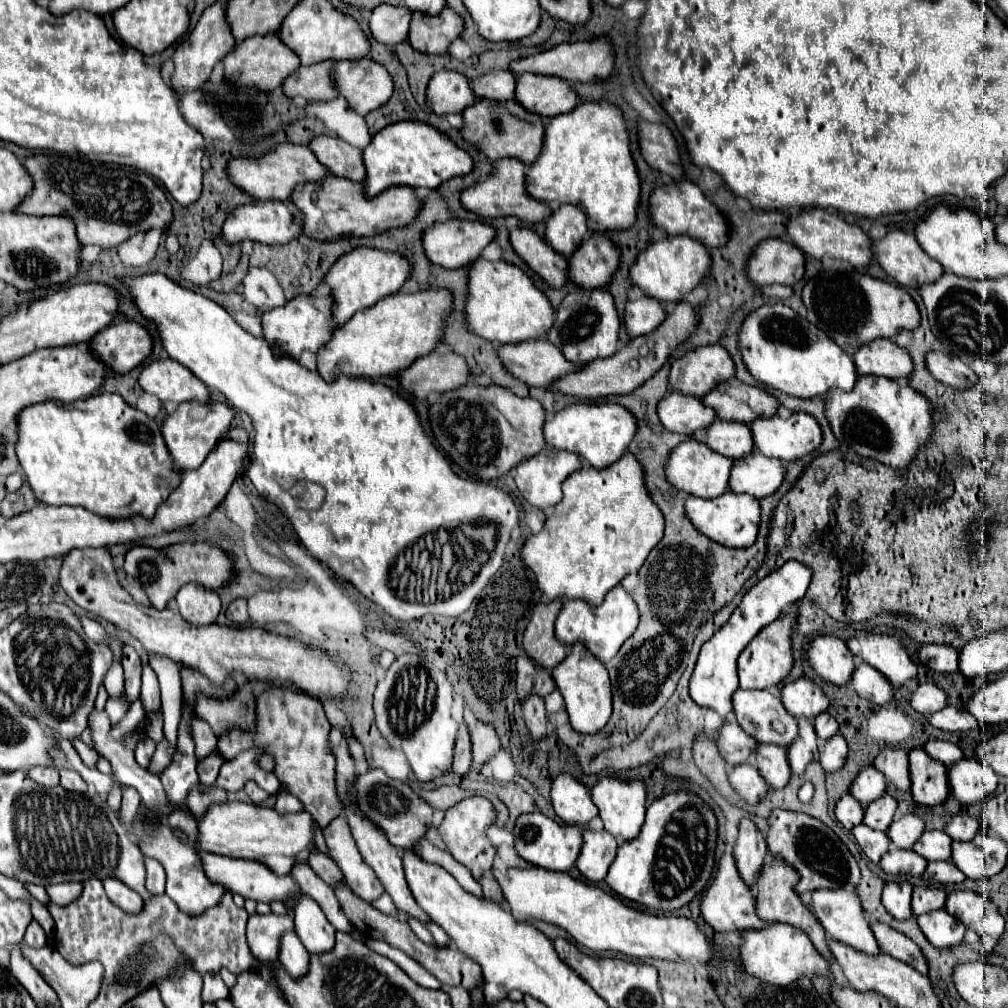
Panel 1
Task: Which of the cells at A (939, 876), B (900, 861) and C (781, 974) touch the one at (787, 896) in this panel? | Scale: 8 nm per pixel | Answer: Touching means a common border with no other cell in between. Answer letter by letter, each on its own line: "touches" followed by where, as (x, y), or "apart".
A: apart
B: apart
C: touches (806, 935)

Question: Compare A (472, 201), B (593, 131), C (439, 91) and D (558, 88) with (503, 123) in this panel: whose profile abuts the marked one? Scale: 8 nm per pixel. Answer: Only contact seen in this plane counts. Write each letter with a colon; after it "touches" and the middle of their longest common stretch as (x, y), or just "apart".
A: touches (513, 158)
B: touches (541, 147)
C: touches (468, 106)
D: touches (527, 111)

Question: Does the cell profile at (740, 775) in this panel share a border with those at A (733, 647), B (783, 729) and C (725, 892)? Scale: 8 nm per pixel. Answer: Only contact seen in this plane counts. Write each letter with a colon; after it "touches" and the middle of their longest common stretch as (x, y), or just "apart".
A: apart
B: apart
C: apart

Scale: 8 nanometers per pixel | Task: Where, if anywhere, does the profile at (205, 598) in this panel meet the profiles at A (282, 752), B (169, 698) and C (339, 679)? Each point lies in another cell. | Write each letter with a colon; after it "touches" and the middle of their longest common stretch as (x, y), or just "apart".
A: apart
B: apart
C: touches (192, 624)

